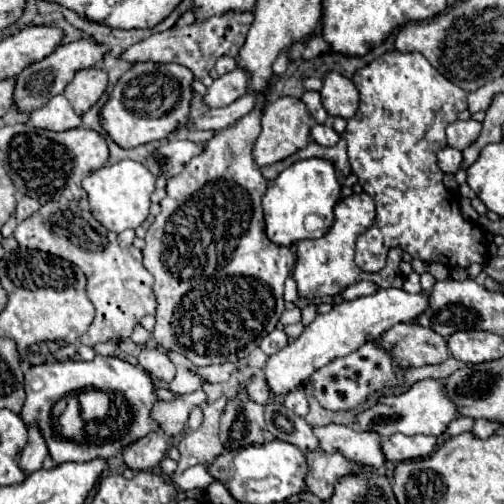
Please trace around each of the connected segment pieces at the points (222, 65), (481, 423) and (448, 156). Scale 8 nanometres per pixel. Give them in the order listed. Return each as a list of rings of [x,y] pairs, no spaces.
[[[223,56],[223,58],[219,58],[219,60],[217,60],[217,64],[213,66],[211,76],[213,76],[213,78],[219,78],[219,76],[223,76],[223,74],[227,74],[227,72],[235,70],[235,66],[237,66],[235,58],[231,58],[231,56]]]
[[[477,420],[475,426],[473,426],[473,434],[479,436],[479,438],[489,438],[493,432],[497,432],[497,428],[501,428],[503,424],[501,422],[491,422],[491,420]]]
[[[447,146],[447,148],[443,148],[443,150],[437,154],[437,158],[439,158],[439,168],[441,168],[443,172],[455,174],[455,172],[459,170],[459,164],[461,164],[461,152],[459,152],[459,150]]]

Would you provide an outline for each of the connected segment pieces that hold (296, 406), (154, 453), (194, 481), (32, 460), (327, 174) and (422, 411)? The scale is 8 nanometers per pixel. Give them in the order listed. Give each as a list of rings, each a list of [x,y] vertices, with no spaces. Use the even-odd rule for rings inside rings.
[[[297,388],[297,390],[293,390],[293,392],[289,392],[287,396],[285,396],[285,408],[289,408],[289,410],[293,410],[297,416],[305,416],[307,414],[307,398],[305,398],[305,390],[303,388]]]
[[[147,434],[139,442],[133,442],[123,450],[125,464],[139,472],[139,470],[153,470],[167,454],[167,442],[161,434]]]
[[[201,464],[187,468],[183,474],[173,474],[171,480],[173,480],[173,484],[177,484],[185,492],[201,490],[201,488],[207,488],[211,482],[215,482],[215,478],[209,474],[209,468],[205,468]]]
[[[39,424],[29,426],[29,442],[21,452],[19,466],[25,470],[25,474],[31,474],[43,466],[43,460],[47,456],[47,444],[39,430]]]
[[[307,158],[307,160],[297,160],[295,164],[291,164],[287,170],[283,170],[273,184],[267,188],[265,196],[263,196],[263,212],[265,212],[265,232],[269,236],[271,242],[279,244],[279,246],[291,246],[303,238],[319,238],[323,232],[307,232],[305,230],[305,216],[307,214],[317,214],[323,218],[325,222],[325,230],[329,230],[333,226],[333,210],[337,206],[337,202],[341,200],[341,184],[335,172],[335,166],[329,160],[323,158]]]
[[[421,380],[413,384],[407,392],[399,396],[383,396],[379,402],[357,416],[357,428],[359,430],[373,430],[377,434],[383,434],[389,438],[395,432],[413,436],[413,434],[433,434],[439,436],[447,430],[449,422],[459,418],[459,410],[455,402],[451,402],[445,394],[445,382],[443,380]]]

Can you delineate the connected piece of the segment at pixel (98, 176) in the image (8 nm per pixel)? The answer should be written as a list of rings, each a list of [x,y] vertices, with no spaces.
[[[123,160],[111,166],[103,166],[91,172],[83,180],[83,188],[89,194],[89,206],[93,216],[113,232],[123,232],[127,228],[141,226],[149,216],[151,194],[155,192],[155,176],[147,170],[145,164],[135,160]]]

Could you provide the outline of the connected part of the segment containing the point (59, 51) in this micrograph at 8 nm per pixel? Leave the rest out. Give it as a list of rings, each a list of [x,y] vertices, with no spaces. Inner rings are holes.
[[[81,38],[69,44],[61,44],[55,48],[53,54],[49,54],[47,58],[27,66],[27,70],[23,70],[17,76],[17,86],[15,86],[15,104],[25,110],[31,112],[39,106],[43,106],[43,102],[49,102],[51,96],[57,96],[65,90],[65,86],[71,82],[71,78],[75,76],[75,72],[85,70],[85,68],[93,68],[97,62],[103,60],[103,56],[107,54],[107,46],[95,42],[93,38]]]

